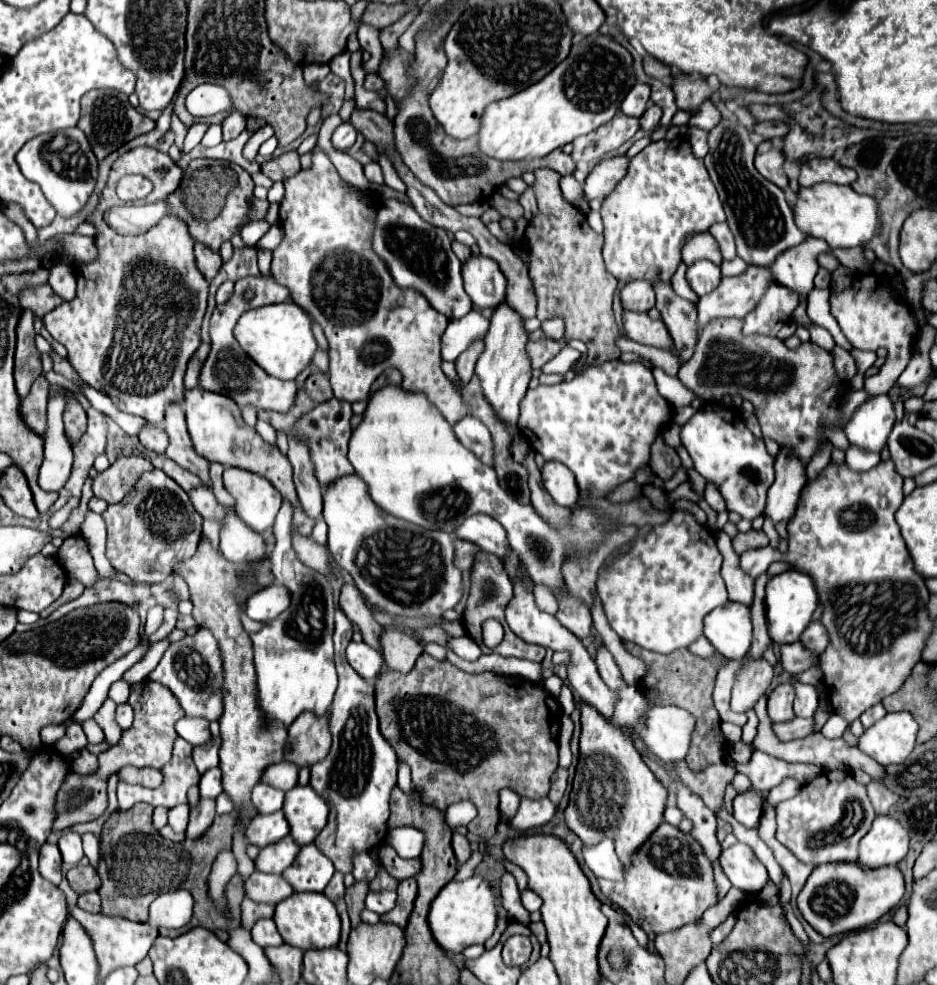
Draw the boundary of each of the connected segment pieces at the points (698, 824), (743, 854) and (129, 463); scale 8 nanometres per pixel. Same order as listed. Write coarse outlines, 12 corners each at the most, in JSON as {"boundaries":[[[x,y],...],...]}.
{"boundaries":[[[676,781],[680,811],[694,823],[692,837],[716,861],[716,815]],[[744,843],[722,851],[720,863],[744,893],[762,891],[766,867]],[[140,455],[120,457],[94,479],[94,495],[118,503],[152,469]]]}

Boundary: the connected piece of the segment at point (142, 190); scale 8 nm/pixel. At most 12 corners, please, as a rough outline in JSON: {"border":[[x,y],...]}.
{"border":[[140,175],[118,183],[118,197],[126,203],[146,199],[152,183]]}

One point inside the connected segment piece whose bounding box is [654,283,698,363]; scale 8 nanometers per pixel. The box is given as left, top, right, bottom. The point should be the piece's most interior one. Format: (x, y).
(680, 316)

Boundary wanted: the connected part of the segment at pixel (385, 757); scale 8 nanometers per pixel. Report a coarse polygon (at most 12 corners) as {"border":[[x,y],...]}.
{"border":[[338,607],[332,749],[310,767],[330,805],[314,845],[338,871],[388,831],[396,751],[380,737],[374,685],[344,657]]}

